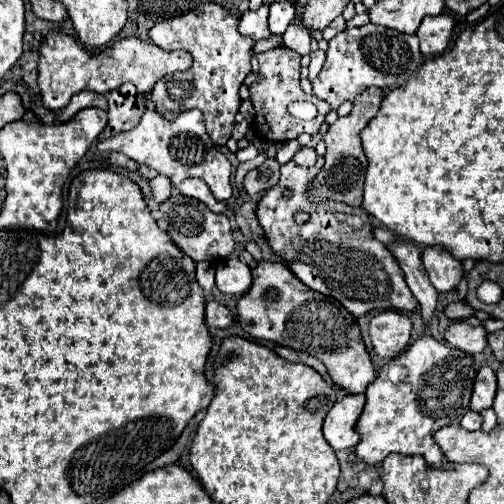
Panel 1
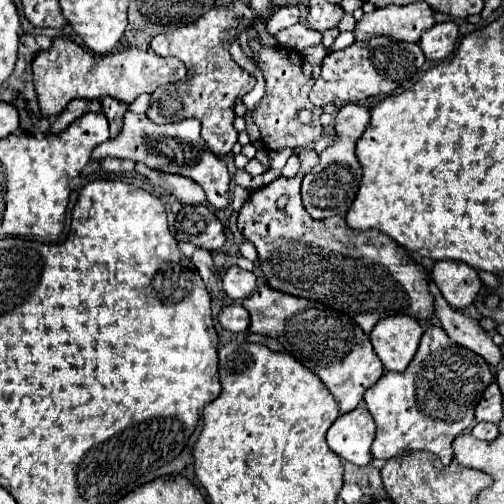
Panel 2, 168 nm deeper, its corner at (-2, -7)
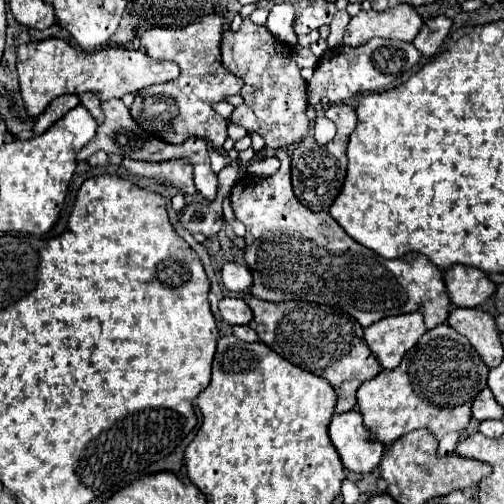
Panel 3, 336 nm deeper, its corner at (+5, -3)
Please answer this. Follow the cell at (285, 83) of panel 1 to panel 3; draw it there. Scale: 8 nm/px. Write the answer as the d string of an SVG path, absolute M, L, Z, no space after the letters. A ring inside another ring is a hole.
M244 19L236 33L224 31L222 35L222 65L244 79L240 91L244 103L234 109L230 117L232 123L246 127L248 133L264 137L266 147L270 149L288 149L308 137L306 81L300 75L300 67L292 61L292 47L280 43L266 27L258 27L250 19Z

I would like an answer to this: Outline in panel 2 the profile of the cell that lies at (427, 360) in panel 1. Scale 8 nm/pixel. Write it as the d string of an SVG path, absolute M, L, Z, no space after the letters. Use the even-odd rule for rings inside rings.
M429 325L407 371L385 373L365 391L367 409L377 425L375 441L371 445L373 457L391 459L405 451L419 449L435 453L443 465L449 465L453 461L453 439L471 427L475 407L493 381L487 361L453 343L441 327Z

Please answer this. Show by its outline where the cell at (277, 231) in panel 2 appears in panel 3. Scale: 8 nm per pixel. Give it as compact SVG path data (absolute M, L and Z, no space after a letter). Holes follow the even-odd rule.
M278 149L276 157L280 159L276 175L266 179L242 177L230 195L236 219L246 225L244 259L254 275L254 297L264 301L300 299L330 305L352 315L362 327L390 315L414 311L422 313L428 329L446 321L452 303L446 295L442 271L436 265L420 253L384 259L356 243L340 229L328 211L314 213L298 203L290 185L290 153ZM332 257L344 257L346 263L350 261L350 265L342 265L340 275L334 277L328 273ZM366 285L370 287L364 289Z

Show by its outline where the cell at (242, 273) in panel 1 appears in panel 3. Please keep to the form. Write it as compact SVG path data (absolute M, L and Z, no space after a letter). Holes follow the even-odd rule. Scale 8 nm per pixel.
M226 263L222 267L222 285L232 293L242 293L252 285L252 273L240 263Z

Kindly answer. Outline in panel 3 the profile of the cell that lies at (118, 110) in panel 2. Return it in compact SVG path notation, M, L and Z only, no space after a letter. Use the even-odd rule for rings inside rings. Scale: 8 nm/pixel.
M84 93L84 95L80 95L80 101L82 101L82 105L92 113L92 117L94 117L98 123L104 121L104 113L100 111L100 99L96 99L96 95Z

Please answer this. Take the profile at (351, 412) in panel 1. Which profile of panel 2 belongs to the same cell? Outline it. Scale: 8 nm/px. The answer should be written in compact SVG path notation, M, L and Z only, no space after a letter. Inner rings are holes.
M359 405L351 413L335 419L327 431L327 443L341 459L365 467L371 463L371 443L373 443L375 423L365 405Z

